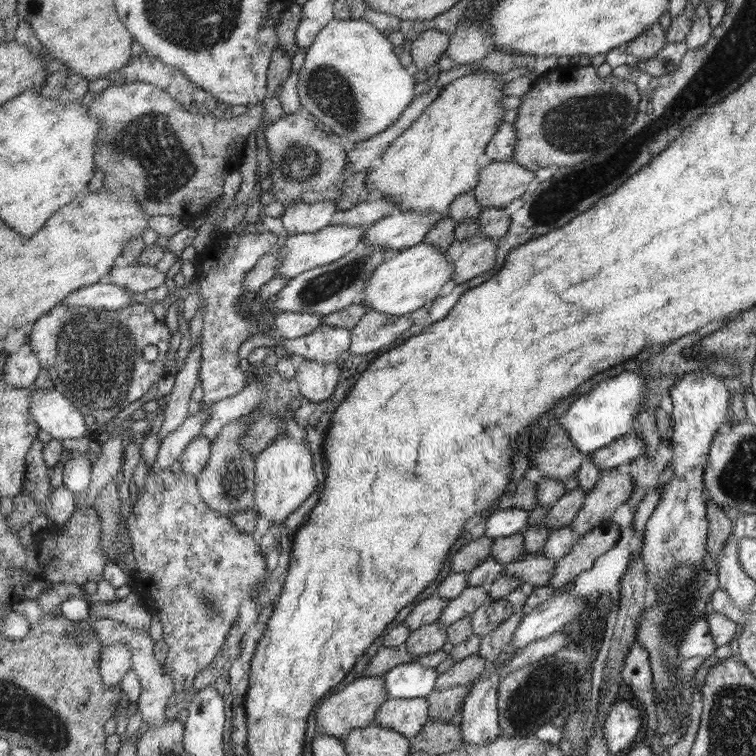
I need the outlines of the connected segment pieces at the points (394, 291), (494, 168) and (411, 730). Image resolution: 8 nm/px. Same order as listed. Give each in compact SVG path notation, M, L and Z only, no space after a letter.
M422 242L408 249L393 253L378 267L365 284L361 302L368 310L380 314L404 316L422 307L428 300L438 298L440 288L454 278L455 262L436 246Z
M516 161L491 162L479 172L479 183L471 192L480 206L488 208L503 208L512 200L528 195L528 186L536 178L532 170L524 168Z
M389 698L380 706L374 725L394 729L414 739L430 720L430 704L424 699Z

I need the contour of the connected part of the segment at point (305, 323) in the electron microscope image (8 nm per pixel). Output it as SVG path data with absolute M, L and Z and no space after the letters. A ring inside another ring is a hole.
M281 312L275 317L275 328L284 339L300 338L314 332L322 320L321 314Z

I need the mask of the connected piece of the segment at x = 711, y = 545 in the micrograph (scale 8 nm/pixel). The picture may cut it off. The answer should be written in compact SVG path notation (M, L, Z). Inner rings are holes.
M708 499L707 502L707 520L709 521L707 552L717 564L717 556L723 551L722 547L731 536L732 520L712 499Z

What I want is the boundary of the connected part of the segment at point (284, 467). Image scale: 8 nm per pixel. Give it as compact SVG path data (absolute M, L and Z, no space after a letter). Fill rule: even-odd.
M290 437L275 438L260 454L255 456L255 506L254 511L267 518L273 527L290 518L299 506L314 492L318 479L314 461L306 441L295 442Z

